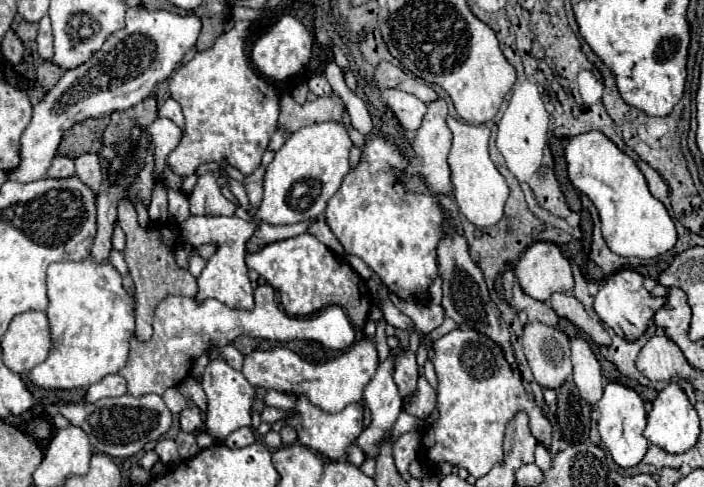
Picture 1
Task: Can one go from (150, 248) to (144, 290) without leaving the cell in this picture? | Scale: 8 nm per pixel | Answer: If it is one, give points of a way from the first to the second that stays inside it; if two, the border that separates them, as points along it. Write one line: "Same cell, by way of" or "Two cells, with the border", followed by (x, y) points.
Same cell, by way of (144, 269)

